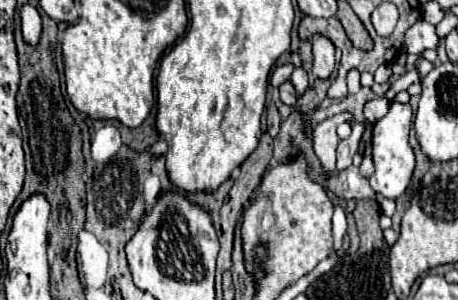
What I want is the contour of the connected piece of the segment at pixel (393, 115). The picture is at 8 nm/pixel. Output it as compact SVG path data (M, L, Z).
M392 101L390 103L390 111L374 123L374 129L372 129L372 159L374 159L374 175L370 177L370 185L372 189L386 197L386 199L396 199L400 197L410 179L412 179L412 171L414 171L414 153L410 149L410 143L408 143L408 133L410 133L410 125L412 125L412 109L410 105L402 105L402 103L396 103Z

